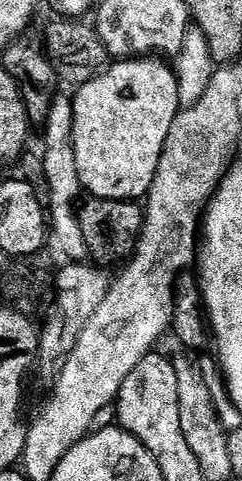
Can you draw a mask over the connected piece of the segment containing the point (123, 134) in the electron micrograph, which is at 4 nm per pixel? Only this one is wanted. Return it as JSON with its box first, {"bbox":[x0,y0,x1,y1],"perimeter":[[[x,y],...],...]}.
{"bbox":[72,58,182,202],"perimeter":[[[125,58],[120,62],[110,63],[100,74],[94,75],[92,78],[84,81],[84,83],[78,87],[81,89],[78,90],[77,96],[74,95],[72,97],[75,162],[78,163],[78,174],[81,179],[81,187],[86,193],[89,191],[88,195],[90,197],[98,200],[132,200],[134,202],[148,197],[149,188],[152,186],[153,179],[157,173],[161,152],[164,150],[165,143],[167,142],[167,134],[171,134],[171,126],[175,122],[178,112],[182,109],[179,98],[179,86],[177,85],[177,73],[172,67],[170,67],[170,65],[168,68],[165,64],[168,63],[161,58]]]}

